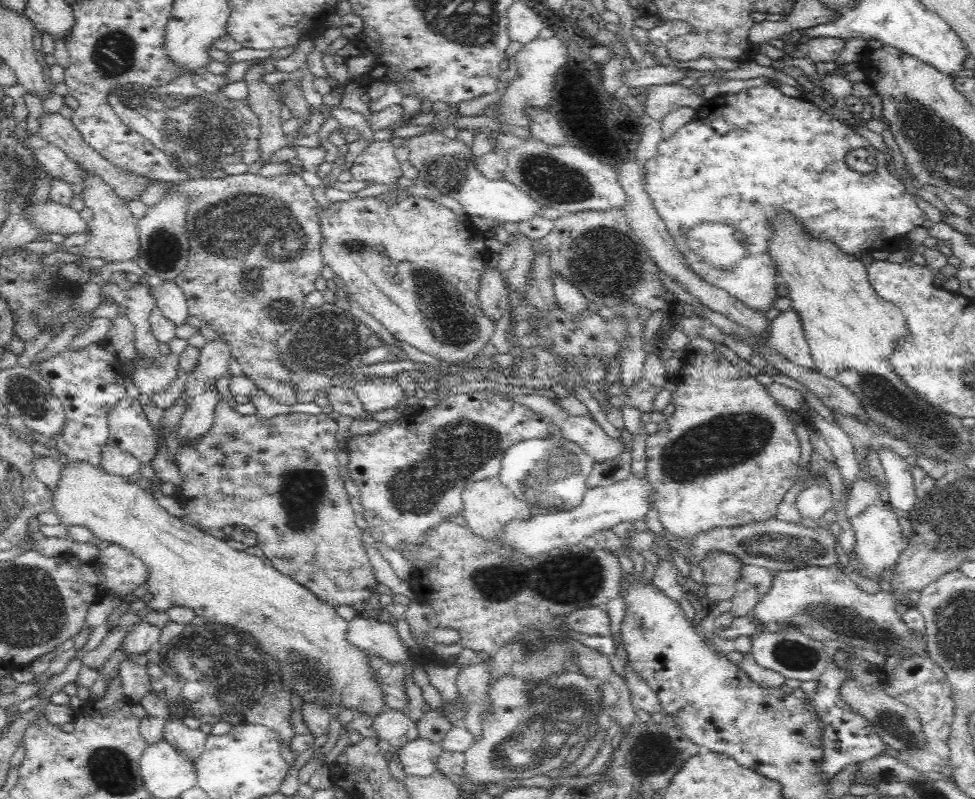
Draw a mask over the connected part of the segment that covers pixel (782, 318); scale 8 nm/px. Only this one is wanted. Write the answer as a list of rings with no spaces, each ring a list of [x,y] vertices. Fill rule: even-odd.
[[[789,308],[773,316],[767,337],[768,340],[764,341],[766,347],[782,355],[782,359],[817,372],[803,326],[795,310]]]

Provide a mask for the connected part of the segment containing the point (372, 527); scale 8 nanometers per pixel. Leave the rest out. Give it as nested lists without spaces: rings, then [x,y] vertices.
[[[497,389],[455,394],[430,409],[404,414],[397,420],[382,423],[379,430],[366,435],[349,436],[344,450],[348,453],[349,476],[358,486],[363,516],[375,542],[382,542],[406,552],[432,529],[451,516],[461,515],[462,494],[466,484],[495,477],[501,469],[505,450],[528,439],[562,439],[560,427],[547,416],[536,414],[523,403],[506,397]]]

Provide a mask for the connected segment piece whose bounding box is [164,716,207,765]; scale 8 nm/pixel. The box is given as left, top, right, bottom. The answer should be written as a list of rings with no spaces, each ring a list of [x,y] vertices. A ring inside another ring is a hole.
[[[170,716],[166,719],[164,739],[176,753],[180,753],[188,763],[196,765],[207,742],[207,735],[202,730],[190,730],[183,720]]]

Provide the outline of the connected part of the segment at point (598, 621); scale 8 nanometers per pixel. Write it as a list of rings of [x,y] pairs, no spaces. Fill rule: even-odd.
[[[605,605],[588,607],[567,614],[570,630],[588,634],[588,636],[610,636],[610,617]]]

